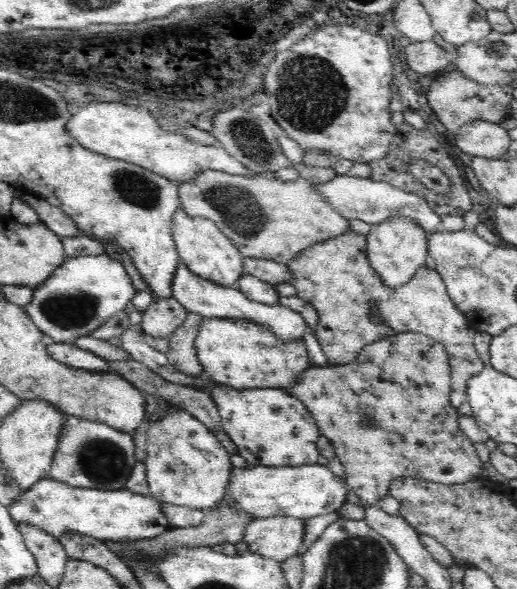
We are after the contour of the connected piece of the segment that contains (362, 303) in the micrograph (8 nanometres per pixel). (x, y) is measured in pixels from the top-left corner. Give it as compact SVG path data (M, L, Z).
M350 229L335 238L317 242L305 250L301 250L291 262L286 263L290 273L290 284L295 288L295 296L307 301L314 307L319 316L316 326L316 337L323 352L329 359L330 366L345 366L358 359L363 348L376 343L377 340L388 339L401 332L417 332L426 338L441 343L450 356L450 373L452 374L452 390L450 401L453 408L459 408L468 402L468 381L483 371L484 364L477 354L474 345L476 330L470 327L468 318L453 303L446 290L444 280L439 272L421 267L413 275L409 283L401 287L389 287L373 271L366 255L366 236L355 234Z

